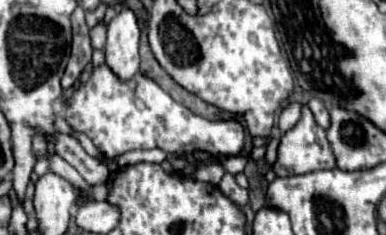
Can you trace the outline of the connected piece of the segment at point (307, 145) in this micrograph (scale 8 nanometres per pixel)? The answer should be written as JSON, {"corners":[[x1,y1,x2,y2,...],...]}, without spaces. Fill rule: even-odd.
{"corners":[[303,106,297,126,281,136,273,172,277,176,291,176,329,168,335,168,335,156,325,138,325,130,313,120,311,110]]}

